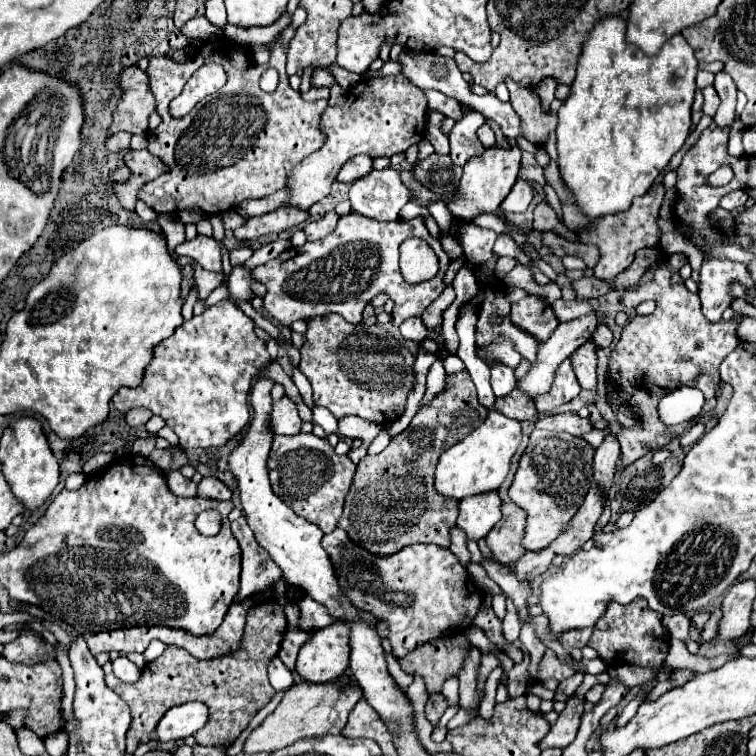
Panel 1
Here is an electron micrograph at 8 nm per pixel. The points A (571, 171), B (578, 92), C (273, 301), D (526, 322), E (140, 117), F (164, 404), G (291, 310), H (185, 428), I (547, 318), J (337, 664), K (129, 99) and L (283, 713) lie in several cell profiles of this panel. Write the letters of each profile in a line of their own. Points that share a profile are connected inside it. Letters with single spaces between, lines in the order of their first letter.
A B
C G
D I
E K
F H
J
L

